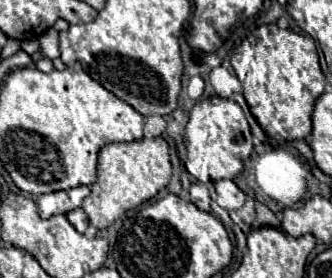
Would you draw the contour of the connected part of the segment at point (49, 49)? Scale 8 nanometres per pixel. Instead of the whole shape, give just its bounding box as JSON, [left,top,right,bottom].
[39,28,59,58]

